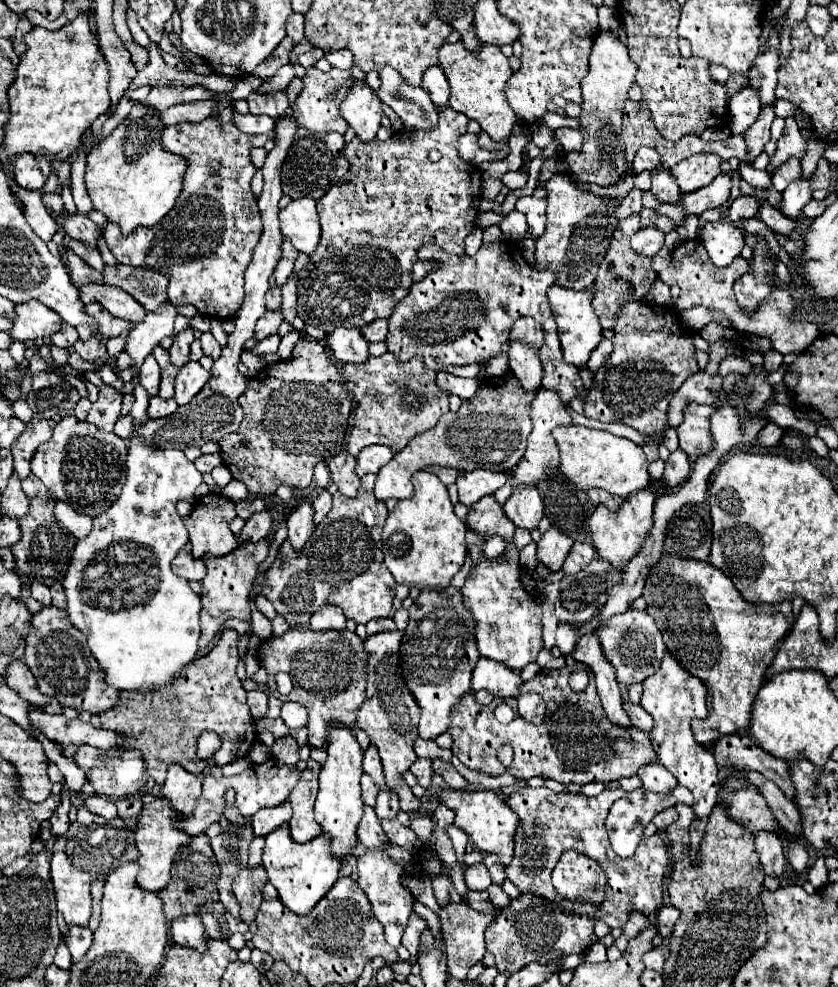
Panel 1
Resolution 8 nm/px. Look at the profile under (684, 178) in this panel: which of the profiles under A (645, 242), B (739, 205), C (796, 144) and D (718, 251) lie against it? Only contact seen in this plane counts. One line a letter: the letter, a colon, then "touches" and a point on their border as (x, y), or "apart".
A: apart
B: apart
C: apart
D: apart

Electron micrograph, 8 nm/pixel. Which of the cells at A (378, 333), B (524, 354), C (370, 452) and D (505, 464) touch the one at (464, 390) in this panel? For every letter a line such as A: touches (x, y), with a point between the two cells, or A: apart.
A: apart
B: apart
C: apart
D: touches (476, 393)

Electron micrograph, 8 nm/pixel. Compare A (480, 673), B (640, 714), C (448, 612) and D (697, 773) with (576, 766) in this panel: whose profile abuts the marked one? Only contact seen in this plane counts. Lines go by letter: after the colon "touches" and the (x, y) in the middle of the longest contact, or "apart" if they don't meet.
A: touches (507, 697)
B: touches (640, 728)
C: touches (454, 707)
D: touches (653, 746)

